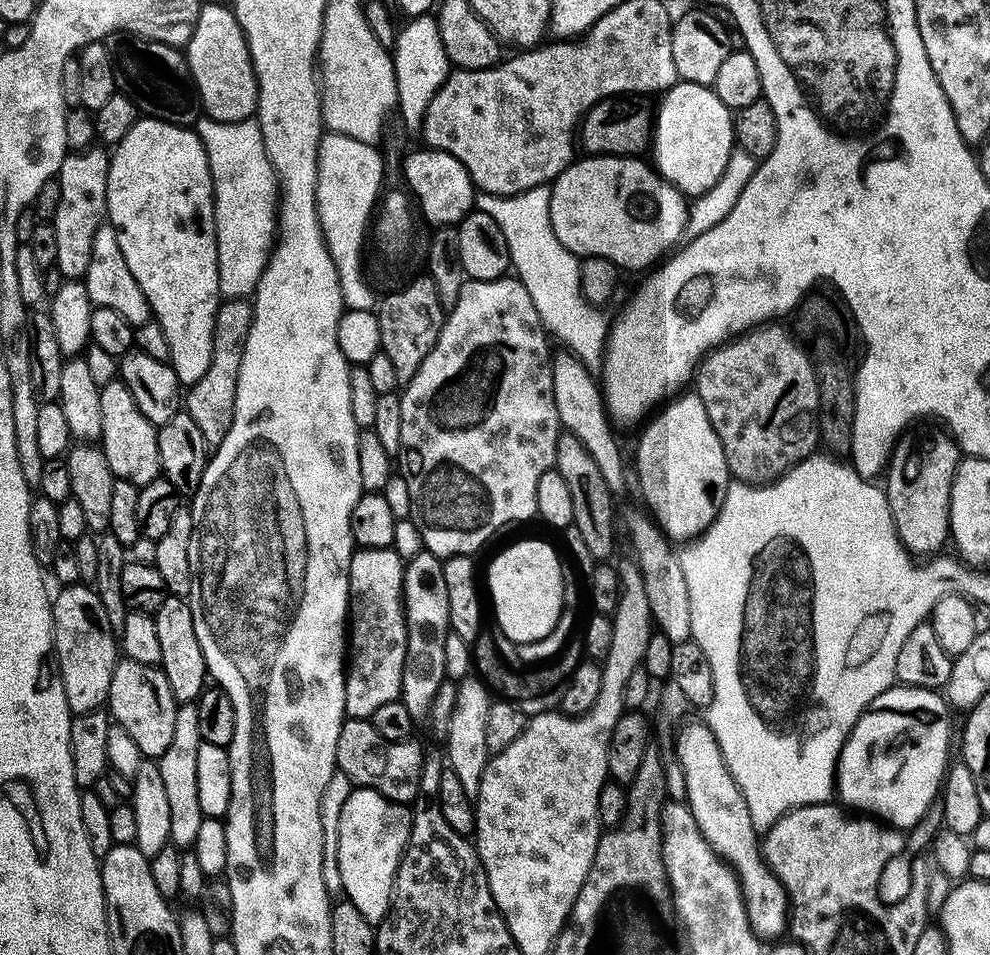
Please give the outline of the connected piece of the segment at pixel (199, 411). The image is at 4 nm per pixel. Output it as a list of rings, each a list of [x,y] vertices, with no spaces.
[[[247,299],[224,300],[221,303],[214,322],[214,354],[210,358],[210,370],[206,370],[206,374],[202,374],[202,378],[198,378],[198,382],[186,392],[186,410],[190,418],[194,418],[198,430],[202,430],[202,438],[212,450],[220,445],[222,438],[226,438],[232,425],[238,370],[251,325],[252,305]]]

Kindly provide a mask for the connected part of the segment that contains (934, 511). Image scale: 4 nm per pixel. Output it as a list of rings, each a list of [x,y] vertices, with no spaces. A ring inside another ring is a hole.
[[[947,434],[932,436],[920,448],[920,456],[900,456],[889,463],[886,469],[886,481],[888,485],[883,485],[882,491],[890,518],[894,522],[894,530],[902,542],[902,546],[908,551],[909,556],[921,558],[920,556],[932,556],[935,552],[940,552],[950,540],[950,529],[948,526],[948,511],[950,510],[950,490],[954,482],[954,474],[958,470],[962,459],[959,444]]]

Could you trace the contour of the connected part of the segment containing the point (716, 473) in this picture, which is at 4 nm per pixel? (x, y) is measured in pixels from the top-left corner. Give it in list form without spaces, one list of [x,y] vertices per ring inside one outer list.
[[[685,391],[669,399],[643,428],[644,433],[636,444],[636,476],[640,479],[640,492],[648,503],[647,511],[656,518],[664,512],[663,527],[669,537],[675,538],[679,532],[685,532],[688,538],[695,537],[714,522],[730,483],[726,454],[722,454],[722,442],[718,434],[714,434],[710,418],[706,418],[706,406],[702,406],[702,398],[698,398],[695,391]]]

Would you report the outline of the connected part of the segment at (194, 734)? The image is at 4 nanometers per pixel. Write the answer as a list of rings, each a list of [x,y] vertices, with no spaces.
[[[181,703],[174,718],[174,739],[166,754],[158,757],[162,783],[166,786],[166,799],[170,805],[170,841],[181,850],[191,849],[194,838],[198,838],[198,826],[202,826],[205,820],[198,802],[198,746],[201,742],[195,703]]]

